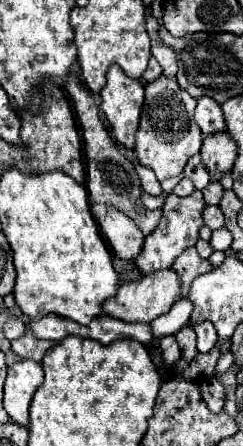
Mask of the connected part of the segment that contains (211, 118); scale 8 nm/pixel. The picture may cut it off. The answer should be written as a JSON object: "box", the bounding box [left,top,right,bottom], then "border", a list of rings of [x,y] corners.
{"box":[194,98,226,136],"border":[[[198,98],[198,108],[194,118],[202,130],[202,136],[212,136],[226,130],[222,108],[212,98]]]}

